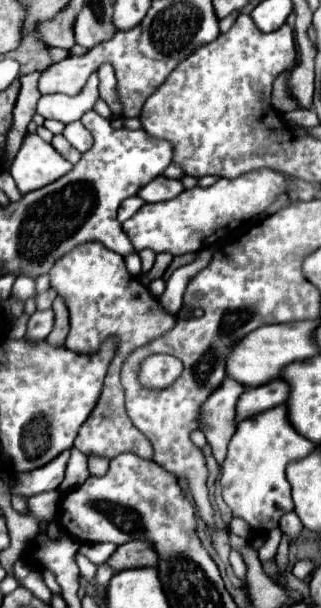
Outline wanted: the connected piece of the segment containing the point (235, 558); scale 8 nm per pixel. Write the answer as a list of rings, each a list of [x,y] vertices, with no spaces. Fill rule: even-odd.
[[[231,550],[229,562],[231,562],[231,566],[233,566],[233,572],[235,572],[235,576],[237,576],[237,578],[243,582],[243,588],[245,588],[245,592],[247,592],[247,586],[245,586],[245,572],[247,572],[247,568],[245,568],[245,562],[243,562],[241,554],[239,554],[237,550]]]

